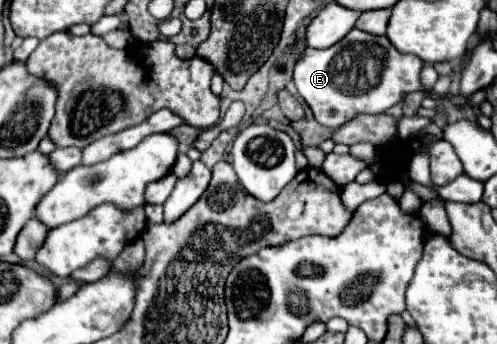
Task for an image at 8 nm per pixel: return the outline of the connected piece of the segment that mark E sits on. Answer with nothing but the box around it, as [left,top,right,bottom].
[294,28,436,128]

